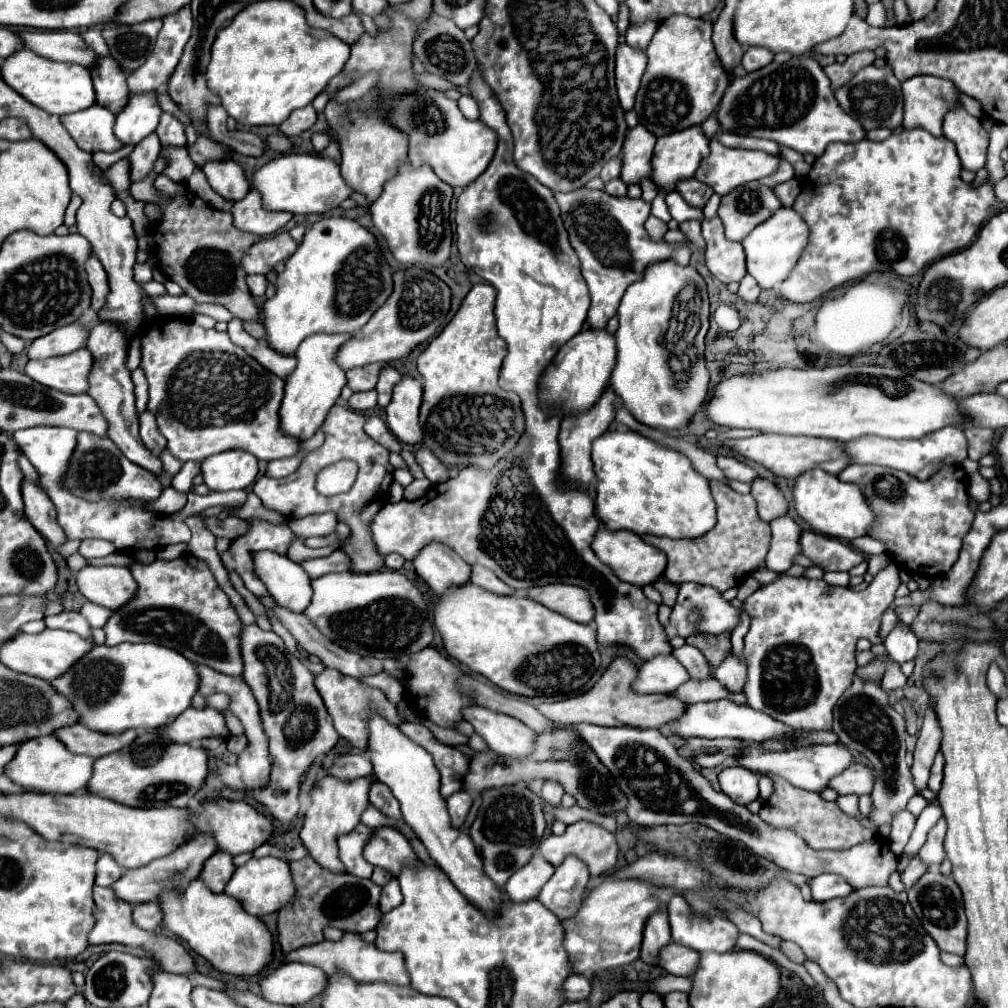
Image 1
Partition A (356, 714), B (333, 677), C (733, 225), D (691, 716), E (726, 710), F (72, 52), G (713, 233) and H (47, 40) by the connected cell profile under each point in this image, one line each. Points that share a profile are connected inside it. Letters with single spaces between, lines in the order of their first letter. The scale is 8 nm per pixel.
A B
C
D E
F H
G

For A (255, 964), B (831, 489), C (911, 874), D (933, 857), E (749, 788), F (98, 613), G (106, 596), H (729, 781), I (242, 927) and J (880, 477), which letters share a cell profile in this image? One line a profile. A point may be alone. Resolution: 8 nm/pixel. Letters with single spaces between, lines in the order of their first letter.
A I
B
C
D
E H
F
G
J

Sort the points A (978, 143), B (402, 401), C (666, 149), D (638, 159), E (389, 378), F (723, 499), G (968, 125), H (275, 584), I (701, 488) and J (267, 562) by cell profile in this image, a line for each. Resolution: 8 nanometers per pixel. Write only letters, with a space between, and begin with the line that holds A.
A G
B
C
D
E
F
H J
I

